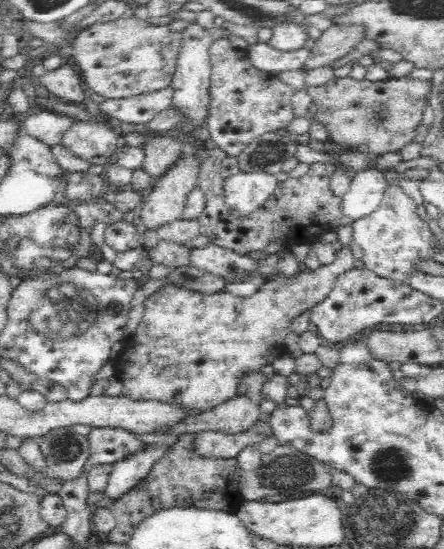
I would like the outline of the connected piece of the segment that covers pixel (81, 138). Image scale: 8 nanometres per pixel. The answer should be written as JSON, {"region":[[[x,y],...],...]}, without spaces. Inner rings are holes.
{"region":[[[95,119],[74,121],[64,133],[61,143],[75,156],[90,161],[91,165],[107,166],[114,160],[122,141],[119,133]]]}

